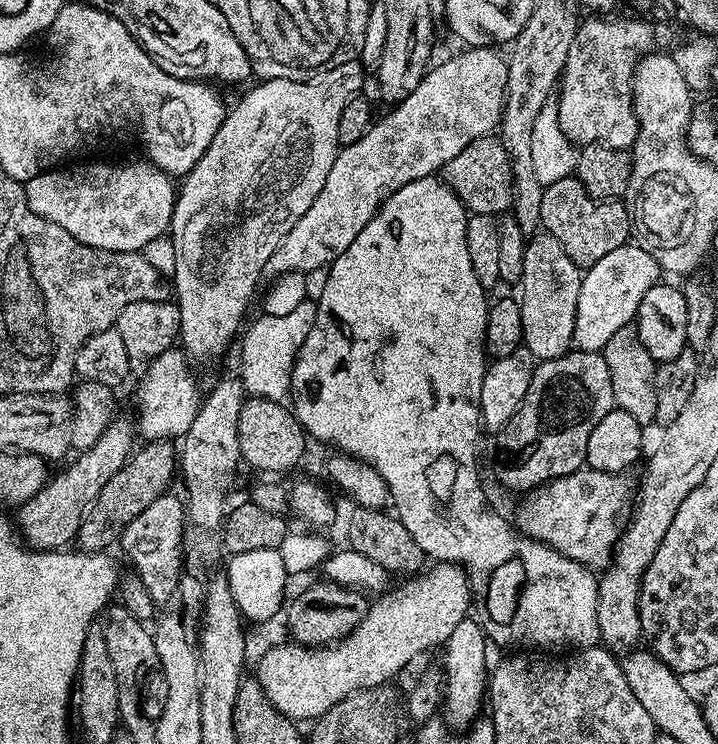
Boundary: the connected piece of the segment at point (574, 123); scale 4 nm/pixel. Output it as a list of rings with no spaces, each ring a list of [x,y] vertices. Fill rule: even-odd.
[[[588,18],[588,20],[579,25],[576,30],[576,37],[570,46],[570,54],[566,58],[566,66],[564,67],[564,74],[560,77],[558,85],[558,97],[555,101],[556,109],[558,110],[558,122],[562,134],[566,134],[566,138],[570,138],[572,143],[577,146],[583,146],[590,143],[604,143],[606,146],[631,149],[632,143],[636,140],[636,135],[640,129],[640,123],[636,117],[636,111],[632,105],[632,75],[636,72],[636,64],[641,56],[649,51],[648,48],[648,24],[644,20],[608,20],[612,18]]]

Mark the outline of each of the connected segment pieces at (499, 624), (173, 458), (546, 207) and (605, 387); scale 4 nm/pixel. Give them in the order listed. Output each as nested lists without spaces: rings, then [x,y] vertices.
[[[427,176],[418,182],[410,182],[402,186],[402,190],[392,193],[383,206],[366,222],[362,234],[350,242],[350,246],[327,269],[328,277],[324,280],[324,289],[316,300],[316,317],[314,326],[310,326],[310,334],[306,334],[306,342],[296,355],[292,371],[291,403],[298,422],[309,437],[321,440],[324,444],[333,444],[333,449],[343,455],[353,456],[356,460],[366,462],[382,478],[388,487],[388,495],[393,501],[400,503],[398,518],[402,526],[422,546],[425,557],[429,561],[441,564],[458,564],[466,569],[471,595],[480,603],[484,616],[482,628],[487,639],[496,644],[513,644],[516,650],[535,650],[540,654],[560,654],[565,650],[595,648],[601,643],[598,624],[599,586],[598,576],[593,569],[584,564],[574,562],[558,550],[540,540],[532,540],[512,528],[488,505],[488,496],[480,485],[480,468],[476,465],[476,443],[482,433],[482,417],[480,414],[480,395],[482,394],[482,378],[486,367],[484,351],[484,335],[486,334],[486,318],[490,307],[489,293],[478,282],[478,274],[474,274],[474,266],[470,263],[470,250],[466,248],[466,226],[469,213],[464,203],[436,176]]]
[[[153,440],[143,445],[145,448],[137,447],[133,451],[127,464],[122,466],[102,486],[98,498],[90,506],[90,510],[82,518],[78,544],[86,552],[107,553],[111,544],[115,545],[119,541],[120,535],[154,502],[158,497],[165,495],[172,484],[172,475],[178,472],[178,448],[170,440]]]
[[[576,174],[558,178],[558,182],[545,187],[539,227],[558,238],[562,250],[570,254],[570,262],[574,262],[582,270],[592,268],[594,262],[606,258],[610,250],[618,250],[618,246],[629,243],[633,235],[627,207],[616,200],[595,200],[586,192]]]
[[[569,350],[565,356],[539,361],[532,369],[530,390],[526,390],[522,406],[518,406],[514,418],[510,418],[510,422],[506,422],[506,426],[495,433],[497,478],[516,492],[531,493],[550,480],[574,474],[579,468],[585,467],[586,446],[594,426],[598,426],[598,422],[610,414],[615,403],[610,370],[601,353]]]

